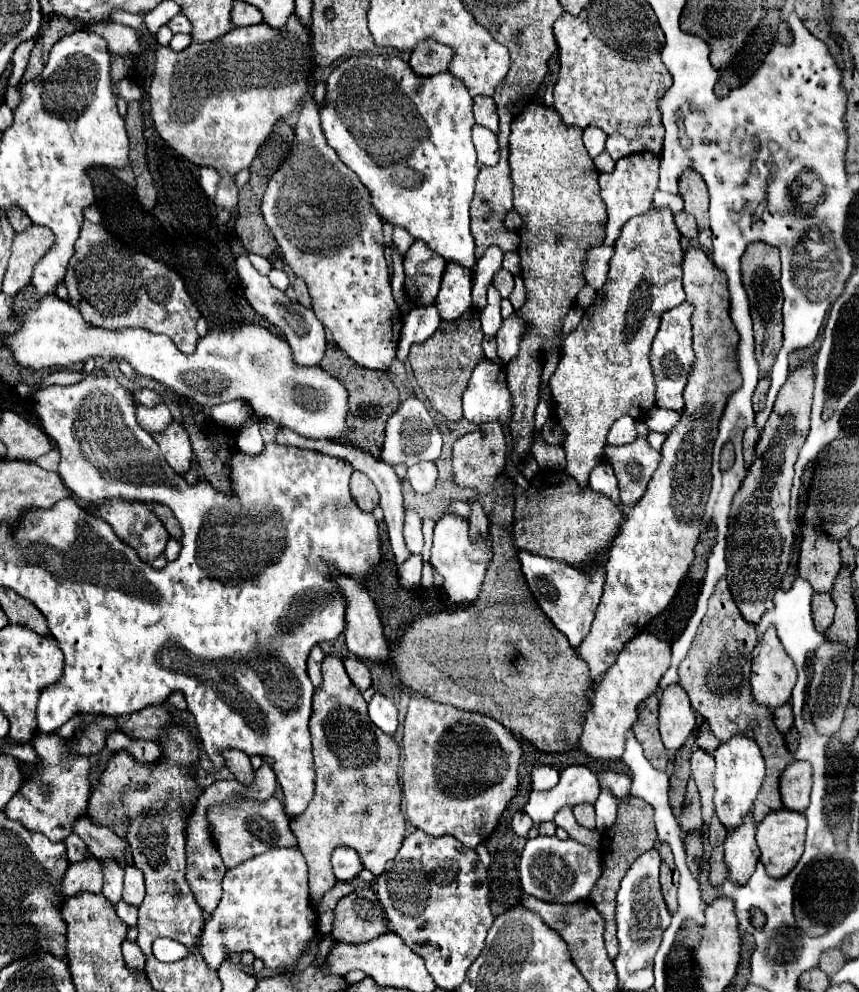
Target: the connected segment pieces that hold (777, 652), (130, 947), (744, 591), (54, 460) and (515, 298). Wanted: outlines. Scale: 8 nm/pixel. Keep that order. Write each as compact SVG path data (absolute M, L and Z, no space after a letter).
M772 627L766 629L762 641L756 645L756 649L752 653L750 683L752 683L752 695L760 705L776 709L778 705L784 705L786 701L790 701L792 687L796 685L796 665L788 657L788 653L784 653L784 647L780 645L780 639L776 635L776 629L772 629Z
M125 940L122 944L122 954L125 964L128 965L130 969L144 971L144 955L142 955L142 951L138 949L136 943Z
M808 363L796 367L776 397L774 409L756 443L756 459L750 465L742 487L732 501L734 511L726 547L726 581L730 585L738 609L750 623L760 621L760 615L772 603L774 593L780 589L780 579L788 569L794 543L794 533L788 523L790 489L794 477L794 463L810 429L812 389L814 365Z
M52 449L50 453L46 453L44 457L38 459L38 465L46 471L56 471L58 469L58 449Z
M518 275L516 277L516 287L514 287L514 291L510 293L510 303L512 303L512 307L514 309L520 309L522 307L522 303L526 301L526 289L524 289L524 279Z

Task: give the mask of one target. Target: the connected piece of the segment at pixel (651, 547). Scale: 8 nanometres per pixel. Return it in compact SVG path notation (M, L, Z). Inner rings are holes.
M688 247L684 255L684 291L686 301L694 307L692 313L692 333L694 333L694 363L688 375L688 383L684 389L684 411L680 423L668 433L664 445L662 445L662 461L652 475L646 495L640 497L636 505L628 511L626 521L620 527L618 537L612 541L612 549L608 553L608 559L604 563L606 567L606 583L604 593L596 611L596 619L592 621L592 629L586 635L586 639L576 649L578 655L588 663L590 679L596 679L598 675L604 675L608 667L616 661L616 655L624 645L642 633L640 629L654 619L658 613L662 613L672 597L678 591L680 581L684 579L690 563L694 561L694 547L698 543L700 535L700 523L704 515L704 505L710 495L710 483L706 479L710 477L710 465L712 465L712 445L718 435L718 421L724 413L724 405L728 397L740 389L742 377L738 371L738 333L730 319L730 297L728 297L728 283L724 273L720 273L714 263L706 257L706 253L698 247Z

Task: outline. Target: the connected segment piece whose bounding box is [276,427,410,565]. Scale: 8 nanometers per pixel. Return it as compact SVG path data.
M284 427L278 429L276 441L282 443L282 445L308 447L308 449L314 449L314 451L320 451L320 453L326 453L326 455L332 455L332 457L338 457L338 459L344 459L344 461L352 463L354 469L360 469L362 473L366 473L366 475L370 477L370 481L376 485L378 493L380 493L380 507L382 507L382 511L384 511L384 521L386 521L386 525L388 525L388 535L390 535L390 543L392 543L394 562L400 565L410 557L410 551L406 549L406 543L404 543L404 537L402 537L402 525L404 525L402 487L400 487L400 479L396 477L392 465L388 465L388 463L384 463L384 461L376 461L372 455L368 455L368 453L364 453L364 451L360 451L360 449L354 449L354 447L350 447L350 445L340 445L340 443L326 441L326 439L320 439L320 441L306 439L306 437L300 437L298 433L294 433L294 431L290 431L290 429L284 429Z

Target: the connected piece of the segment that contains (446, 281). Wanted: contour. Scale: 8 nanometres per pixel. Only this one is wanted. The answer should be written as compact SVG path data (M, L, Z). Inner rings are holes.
M448 261L440 285L440 293L436 297L436 309L442 319L454 321L470 307L470 287L472 273L468 273L456 261Z

